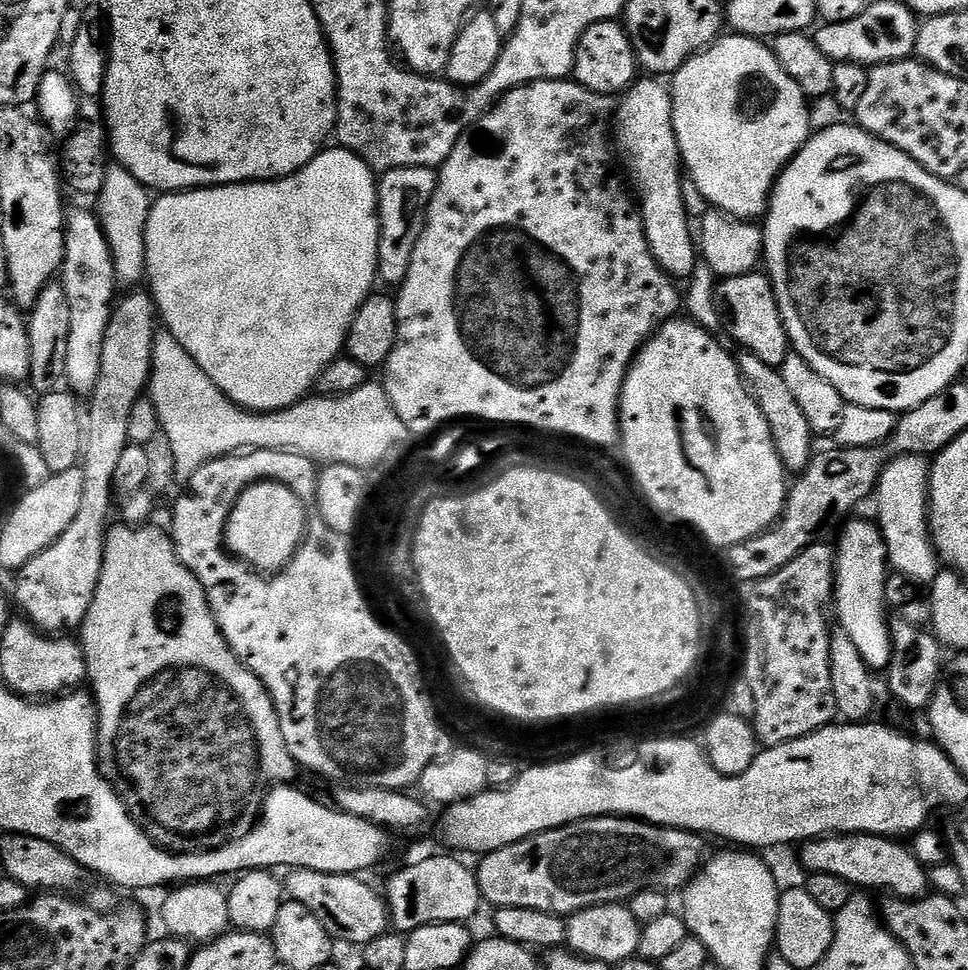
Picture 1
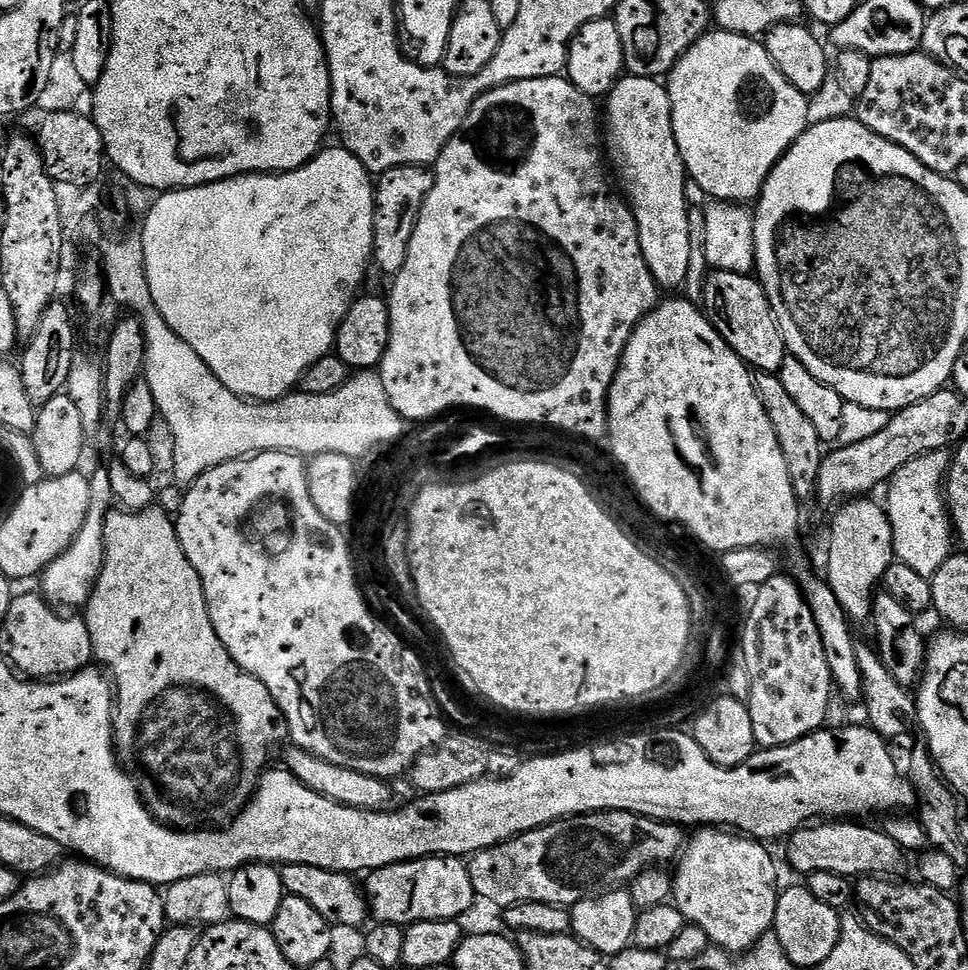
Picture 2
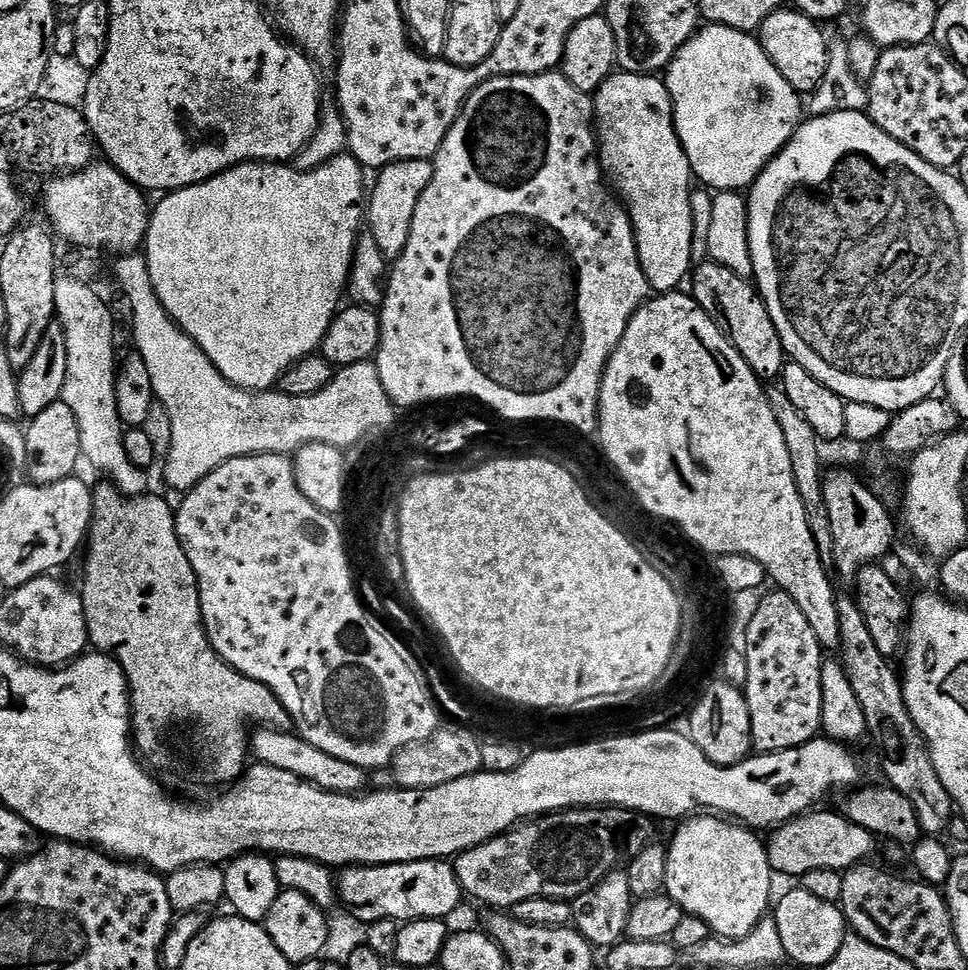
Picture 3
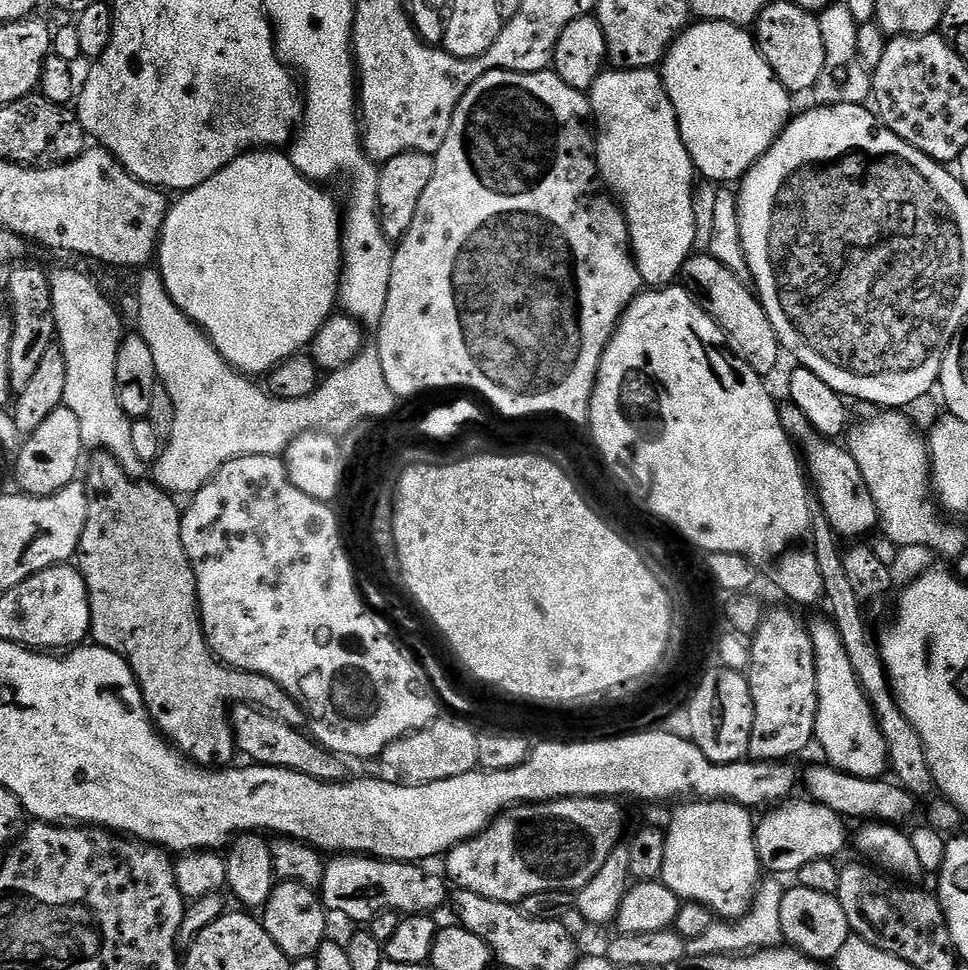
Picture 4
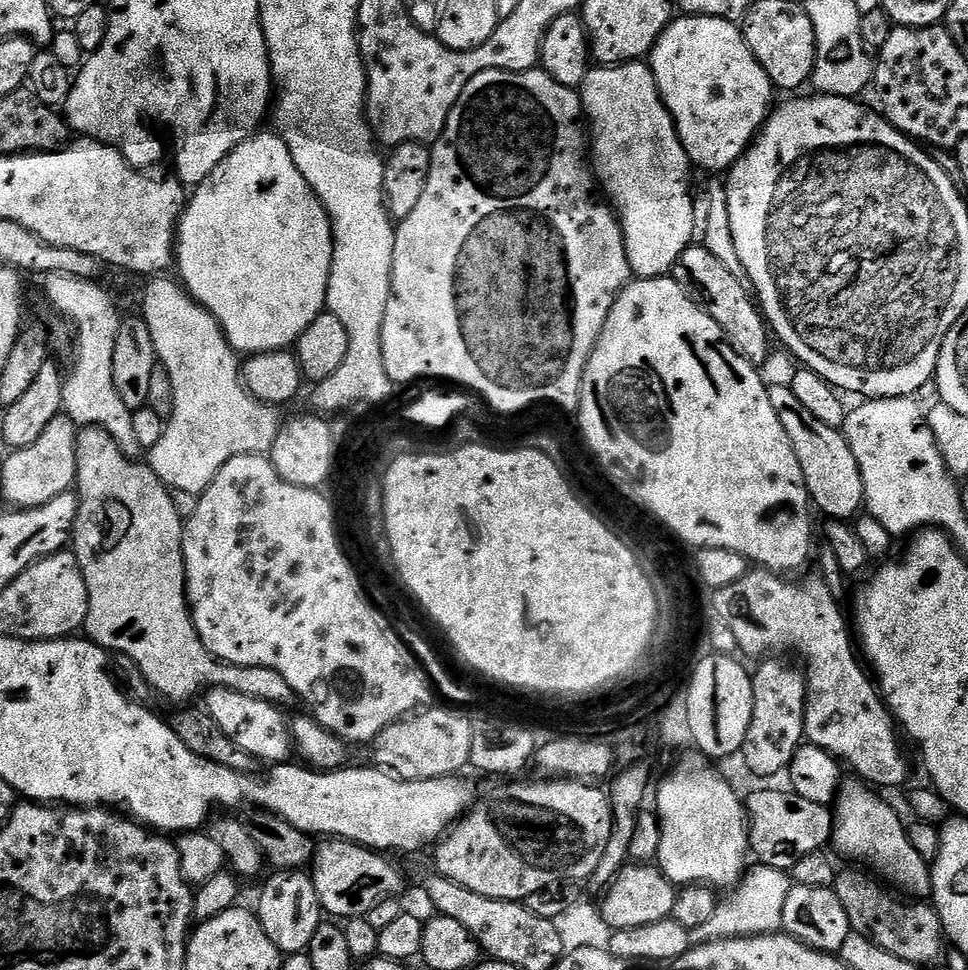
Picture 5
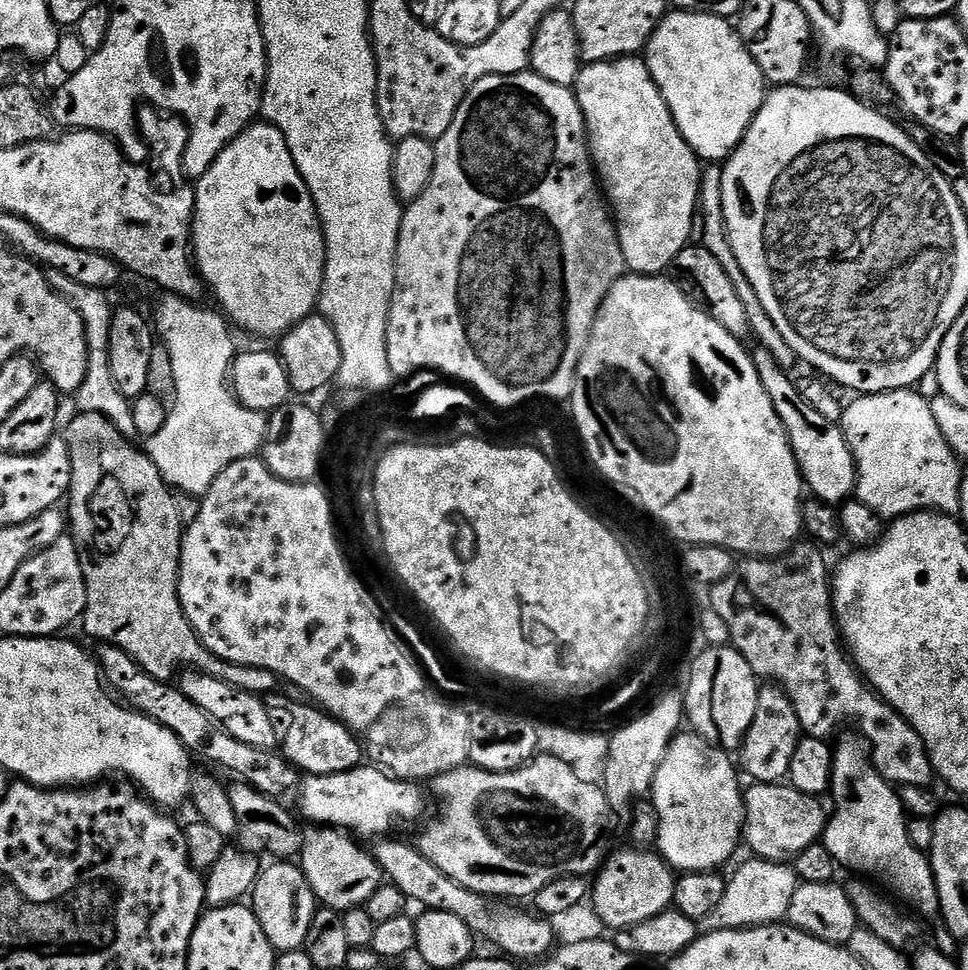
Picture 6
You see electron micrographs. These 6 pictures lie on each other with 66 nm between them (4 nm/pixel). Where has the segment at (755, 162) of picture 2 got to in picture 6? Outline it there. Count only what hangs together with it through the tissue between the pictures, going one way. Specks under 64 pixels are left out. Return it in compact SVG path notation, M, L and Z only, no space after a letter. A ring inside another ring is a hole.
M672 10L654 30L646 49L646 63L682 138L696 151L701 161L727 161L742 142L752 119L764 104L766 81L758 62L746 50L740 40L739 31L732 28L722 16L711 16L708 12L686 12Z

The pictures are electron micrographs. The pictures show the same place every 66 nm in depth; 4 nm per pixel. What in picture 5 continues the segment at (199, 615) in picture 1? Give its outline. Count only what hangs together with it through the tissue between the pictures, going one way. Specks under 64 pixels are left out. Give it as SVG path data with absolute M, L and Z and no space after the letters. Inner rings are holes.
M81 427L77 431L76 457L78 458L78 466L76 467L76 483L74 488L78 493L80 506L76 515L76 527L72 530L70 548L76 554L76 561L82 570L84 581L86 582L86 590L88 591L88 617L83 626L87 639L100 648L107 648L109 653L119 654L133 660L136 664L136 669L144 675L144 680L148 684L149 689L155 695L157 692L162 699L169 700L172 704L184 704L187 700L194 699L196 695L197 699L201 694L207 692L209 688L238 690L242 694L253 696L259 700L265 700L284 710L289 710L288 708L298 704L296 691L292 689L290 682L286 682L286 678L282 678L282 674L278 674L278 670L247 668L237 664L226 664L217 660L216 657L210 655L206 650L206 646L202 642L202 638L192 621L192 610L188 607L188 591L186 590L186 574L184 573L184 521L180 519L178 510L174 510L172 492L160 481L158 474L154 474L154 470L148 467L147 463L126 458L126 454L122 454L118 442L114 442L114 438L110 438L110 434L106 434L106 430L101 428Z

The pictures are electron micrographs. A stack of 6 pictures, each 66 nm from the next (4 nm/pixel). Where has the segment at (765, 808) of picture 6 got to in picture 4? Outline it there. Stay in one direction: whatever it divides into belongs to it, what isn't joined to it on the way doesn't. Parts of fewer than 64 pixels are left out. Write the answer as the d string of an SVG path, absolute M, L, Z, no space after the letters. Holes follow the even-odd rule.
M789 799L787 802L781 802L775 806L769 807L763 813L764 817L759 817L758 823L755 825L756 830L756 853L760 858L761 869L768 874L780 874L776 872L788 872L795 874L798 870L802 870L802 866L806 866L815 860L830 860L839 857L839 852L844 847L849 847L850 832L848 836L849 825L846 823L845 817L839 816L834 810L830 810L826 806L817 804L811 799L804 800Z

